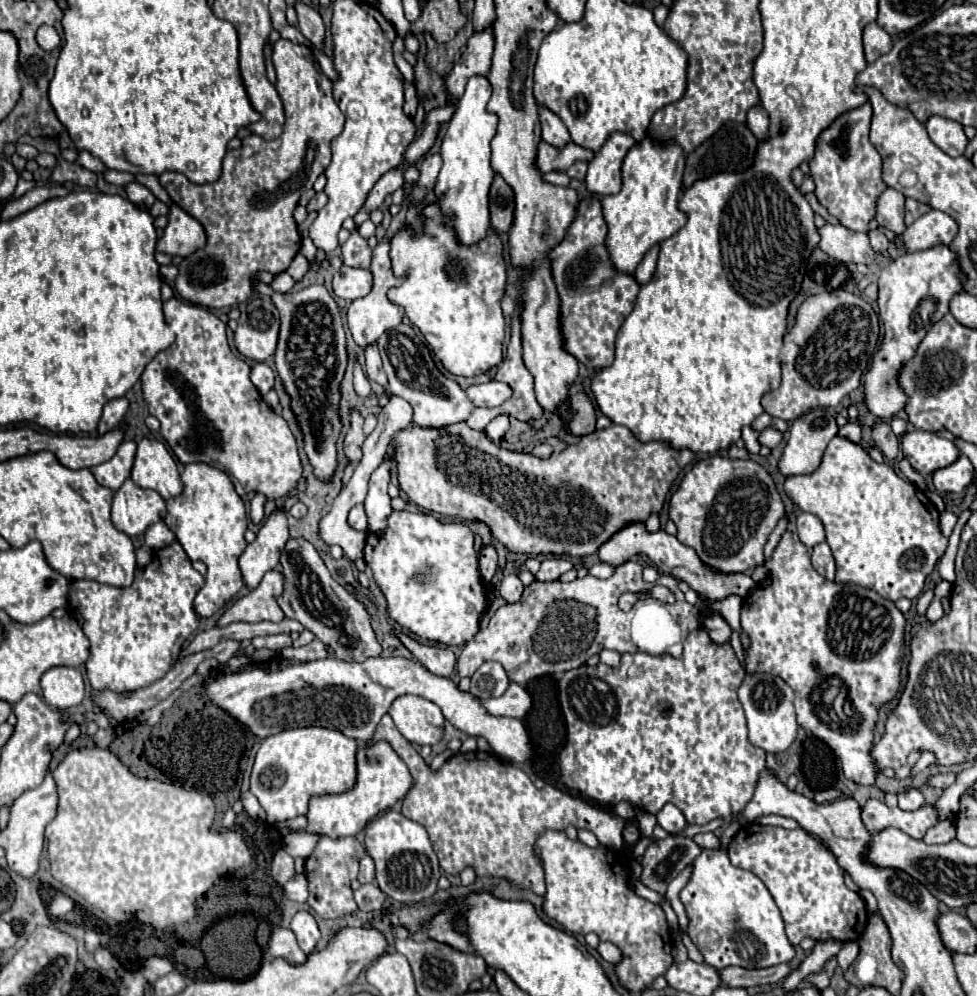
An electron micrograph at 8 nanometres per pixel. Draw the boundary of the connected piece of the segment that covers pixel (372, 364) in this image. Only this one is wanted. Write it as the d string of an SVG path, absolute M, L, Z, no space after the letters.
M369 345L369 349L365 349L365 359L367 359L367 379L387 387L387 377L381 369L381 357L375 345Z

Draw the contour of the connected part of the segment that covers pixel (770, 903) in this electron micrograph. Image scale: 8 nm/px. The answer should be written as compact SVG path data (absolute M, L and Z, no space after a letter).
M731 821L721 835L721 845L717 849L703 849L699 857L693 859L691 877L679 893L689 925L687 929L679 929L679 933L685 931L705 957L705 963L715 969L729 965L761 969L787 963L795 951L783 931L783 919L769 889L751 871L733 867L727 857L727 847L739 827L739 821Z

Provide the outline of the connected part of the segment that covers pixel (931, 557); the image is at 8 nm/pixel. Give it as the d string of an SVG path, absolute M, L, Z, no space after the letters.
M839 435L831 439L813 473L787 477L785 491L801 511L813 513L823 521L827 545L837 561L837 583L855 583L859 587L873 589L889 601L897 601L901 597L917 599L923 593L927 575L935 569L947 549L947 539L939 531L939 511L925 493L905 477L897 475L889 465L875 463L861 445Z

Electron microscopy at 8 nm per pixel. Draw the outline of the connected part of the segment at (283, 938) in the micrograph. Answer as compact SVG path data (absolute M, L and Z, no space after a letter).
M285 927L273 929L271 939L269 939L269 947L267 947L267 955L271 955L271 957L285 957L287 961L293 961L297 965L301 961L305 961L305 957L307 957L299 949L295 933L291 929L285 929Z

